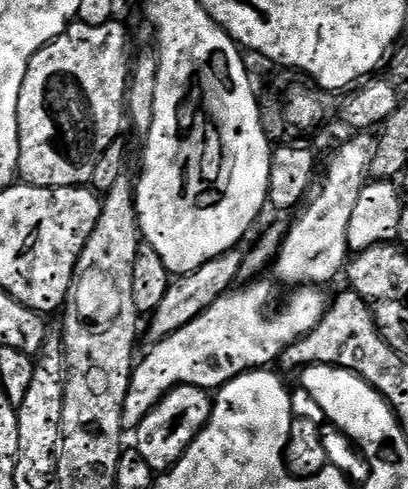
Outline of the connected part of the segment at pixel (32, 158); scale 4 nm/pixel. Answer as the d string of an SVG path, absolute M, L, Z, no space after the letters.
M117 19L100 26L72 22L64 34L41 48L28 62L28 74L24 74L24 86L20 86L18 103L18 176L21 183L41 188L81 188L89 185L92 170L96 170L96 162L100 162L100 154L104 154L104 150L108 150L108 146L123 135L132 52L130 56L126 28L118 23Z

